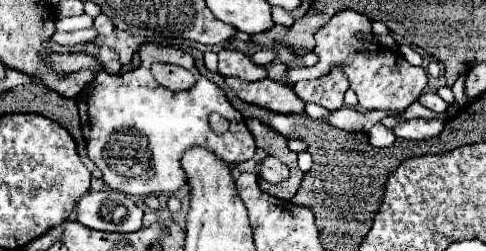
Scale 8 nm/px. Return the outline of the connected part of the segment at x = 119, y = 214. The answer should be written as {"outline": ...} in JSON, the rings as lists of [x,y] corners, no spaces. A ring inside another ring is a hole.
{"outline":[[[121,191],[87,193],[75,207],[75,219],[97,231],[133,233],[143,227],[143,211]]]}

